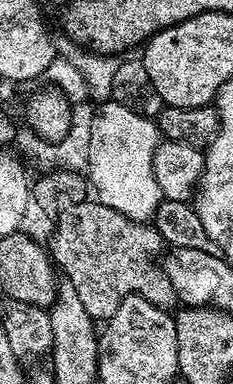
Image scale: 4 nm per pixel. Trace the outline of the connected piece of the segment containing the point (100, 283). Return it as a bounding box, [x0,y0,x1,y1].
[51,198,176,322]

